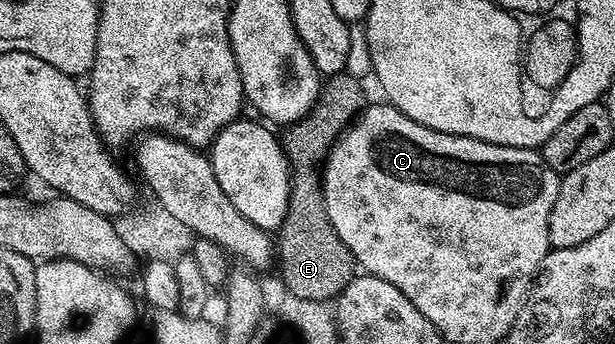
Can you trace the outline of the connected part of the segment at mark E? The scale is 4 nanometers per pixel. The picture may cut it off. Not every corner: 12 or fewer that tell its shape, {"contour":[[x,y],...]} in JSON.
{"contour":[[325,77],[280,138],[289,206],[275,233],[290,298],[332,302],[355,276],[323,166],[367,104]]}

